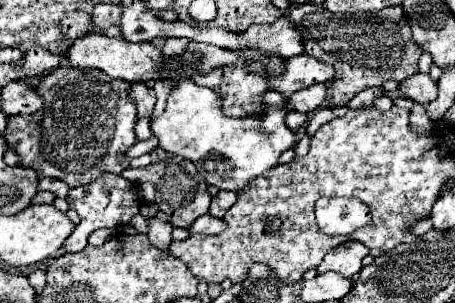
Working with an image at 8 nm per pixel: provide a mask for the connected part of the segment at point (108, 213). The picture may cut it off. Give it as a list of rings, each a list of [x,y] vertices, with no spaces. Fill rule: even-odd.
[[[106,173],[100,175],[94,183],[82,185],[82,187],[74,187],[70,189],[66,201],[70,203],[70,207],[82,217],[80,223],[76,225],[76,229],[72,231],[72,235],[66,239],[64,247],[60,249],[62,253],[70,253],[70,251],[80,251],[86,247],[88,243],[88,235],[100,227],[118,227],[118,225],[126,225],[134,215],[140,213],[140,195],[134,183],[130,183],[128,179],[124,179],[122,175],[114,175],[114,173]]]

